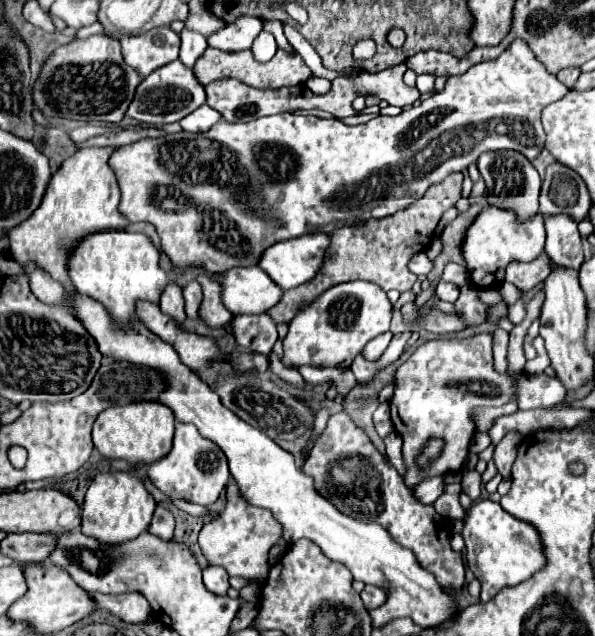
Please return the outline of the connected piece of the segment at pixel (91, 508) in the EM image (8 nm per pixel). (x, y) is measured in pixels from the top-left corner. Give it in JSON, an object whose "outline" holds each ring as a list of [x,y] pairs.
{"outline":[[[136,472],[98,474],[84,496],[82,534],[92,536],[94,540],[100,540],[102,544],[122,544],[122,542],[134,540],[148,528],[154,508],[156,508],[156,500],[142,486]]]}

